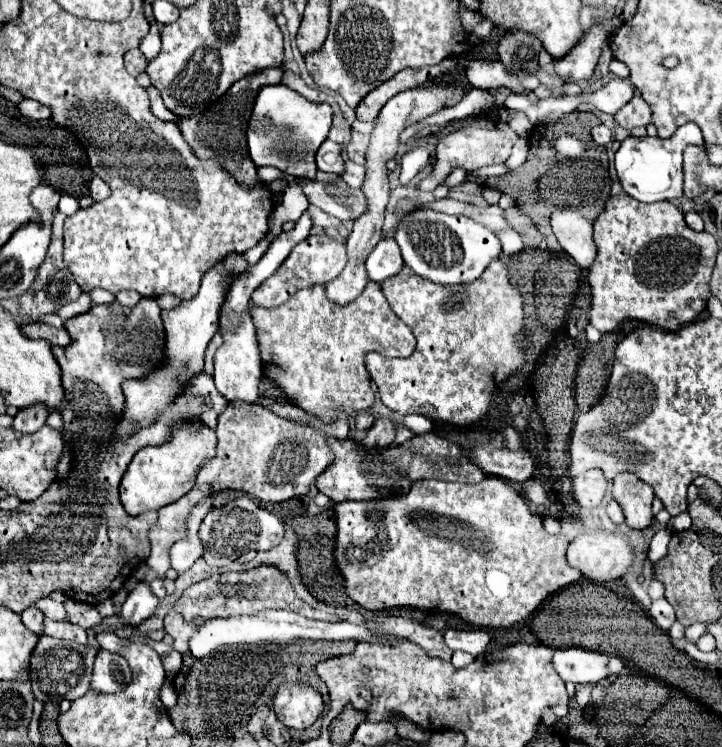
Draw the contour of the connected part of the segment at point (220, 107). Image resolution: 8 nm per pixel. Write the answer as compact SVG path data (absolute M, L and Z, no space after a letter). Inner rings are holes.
M266 68L260 72L252 72L248 76L244 76L242 80L238 80L236 84L232 84L232 88L220 96L220 100L216 100L212 106L208 106L204 112L200 112L194 118L182 118L178 122L178 128L184 136L184 140L190 144L192 152L196 154L196 158L200 160L208 160L208 158L216 158L220 162L220 166L236 176L236 182L244 188L254 188L256 184L262 184L262 180L258 178L258 170L256 164L252 162L250 154L248 154L248 144L246 144L246 128L248 128L248 120L252 114L252 102L258 94L258 90L266 84L280 84L284 74L284 68Z

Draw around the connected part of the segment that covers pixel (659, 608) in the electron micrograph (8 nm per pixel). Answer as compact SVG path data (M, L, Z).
M666 598L654 600L652 606L650 606L650 614L652 614L654 622L656 622L664 632L668 632L670 626L674 624L674 608L670 606L670 602L668 602Z

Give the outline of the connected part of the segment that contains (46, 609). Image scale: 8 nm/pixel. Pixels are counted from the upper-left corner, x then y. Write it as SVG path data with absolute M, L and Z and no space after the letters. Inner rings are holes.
M42 598L38 602L32 604L34 608L38 608L46 618L52 618L52 620L66 620L64 616L64 606L60 602L54 602L52 598Z

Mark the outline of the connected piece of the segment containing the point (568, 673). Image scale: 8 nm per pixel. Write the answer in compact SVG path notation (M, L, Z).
M556 648L554 668L564 682L588 684L610 676L608 656L586 648Z

